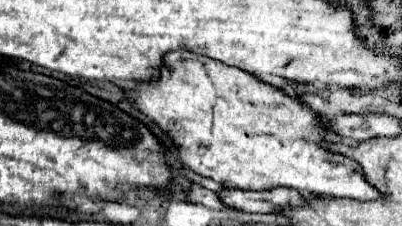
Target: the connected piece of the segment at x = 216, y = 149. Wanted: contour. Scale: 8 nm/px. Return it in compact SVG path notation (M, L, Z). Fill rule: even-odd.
M170 52L162 80L158 80L158 84L140 84L136 90L128 90L128 100L172 138L172 142L180 148L180 160L184 166L224 184L226 188L294 188L302 194L352 200L378 200L382 196L382 192L366 180L362 166L354 158L330 152L328 144L334 144L338 134L322 126L324 120L316 110L300 102L296 96L262 82L246 70L194 56L194 52Z

